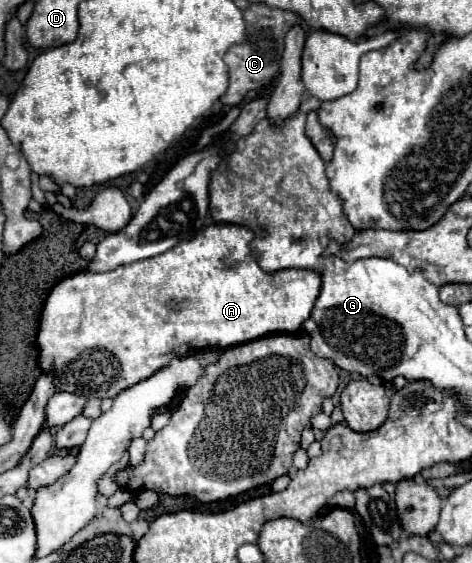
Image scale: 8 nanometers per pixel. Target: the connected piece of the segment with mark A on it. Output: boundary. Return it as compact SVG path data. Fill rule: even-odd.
M209 225L205 227L195 239L189 241L181 241L179 245L175 245L173 249L143 259L143 261L135 261L129 265L119 265L111 271L103 271L103 273L93 273L89 269L85 271L77 271L73 275L63 277L59 283L53 285L53 289L49 291L45 303L43 303L43 311L41 311L41 321L39 321L39 331L37 331L37 339L35 345L39 349L39 357L37 357L37 365L41 367L41 371L51 373L55 371L55 389L57 391L69 391L69 393L79 393L85 397L115 397L119 395L123 389L135 385L135 381L141 381L143 377L149 377L151 373L155 373L155 369L161 369L163 365L167 365L167 361L171 361L173 353L187 353L189 347L191 349L227 349L233 345L241 345L259 337L265 337L269 333L277 333L277 331L287 331L291 333L293 329L299 329L303 325L303 321L309 317L315 299L319 297L319 289L321 289L321 277L315 271L307 271L307 269L285 269L285 271L277 271L277 273L265 273L255 257L251 255L251 239L253 239L253 231L249 227L239 227L239 225ZM179 299L185 303L179 303L179 313L177 311L169 311L165 309L165 303Z

